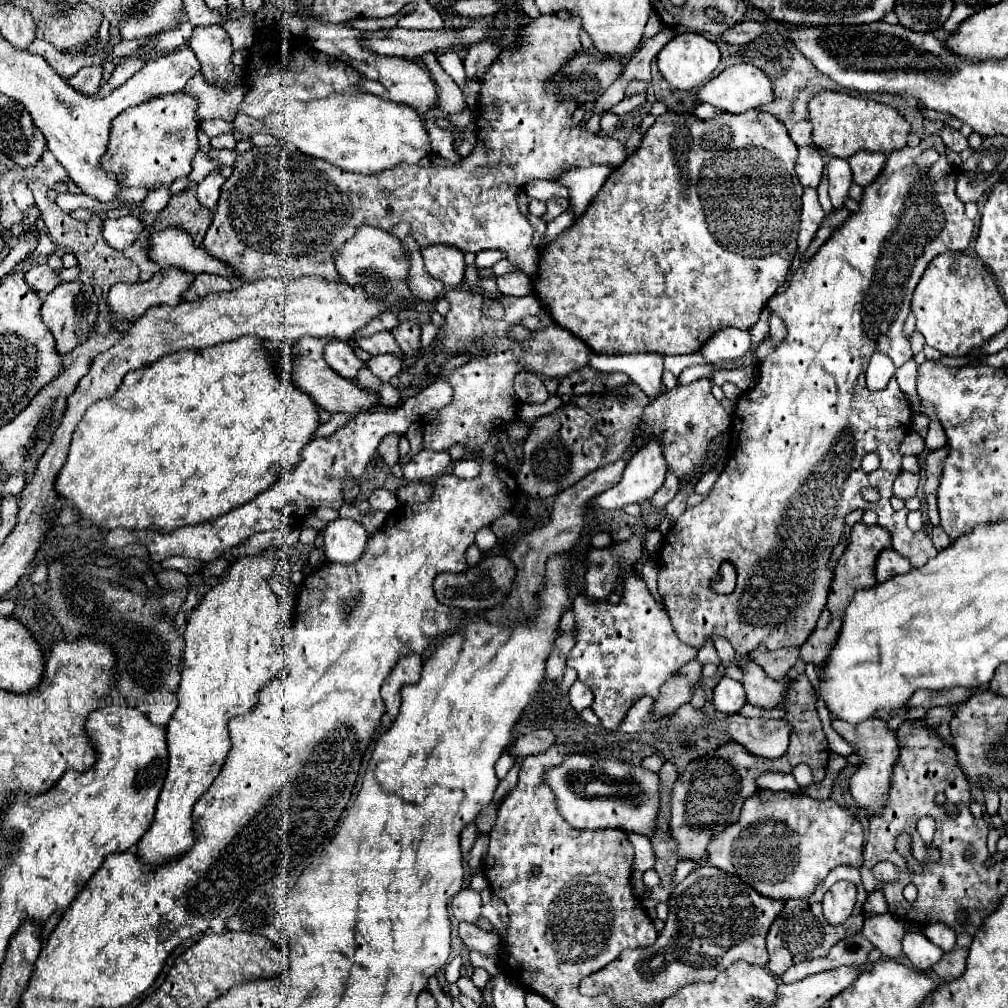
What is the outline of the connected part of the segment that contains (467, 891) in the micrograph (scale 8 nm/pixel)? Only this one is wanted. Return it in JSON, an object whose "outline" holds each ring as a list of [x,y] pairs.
{"outline":[[[470,886],[460,890],[450,902],[454,918],[460,922],[472,922],[472,924],[480,918],[480,906],[482,906],[480,894],[476,890],[472,890]]]}

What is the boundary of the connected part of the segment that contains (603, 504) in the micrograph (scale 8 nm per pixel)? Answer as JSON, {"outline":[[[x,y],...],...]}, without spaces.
{"outline":[[[650,440],[632,454],[622,480],[614,488],[592,498],[588,504],[606,510],[624,508],[626,504],[644,504],[664,484],[664,474],[666,460],[660,452],[660,442]]]}

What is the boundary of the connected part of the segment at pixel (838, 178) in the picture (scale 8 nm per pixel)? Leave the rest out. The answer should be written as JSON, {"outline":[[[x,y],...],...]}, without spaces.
{"outline":[[[832,158],[828,164],[828,180],[830,180],[830,200],[834,208],[844,208],[844,200],[848,198],[848,190],[852,184],[852,168],[846,160]]]}

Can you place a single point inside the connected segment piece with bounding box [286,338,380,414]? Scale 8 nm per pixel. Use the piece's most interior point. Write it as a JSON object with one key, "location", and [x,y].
{"location":[309,371]}

